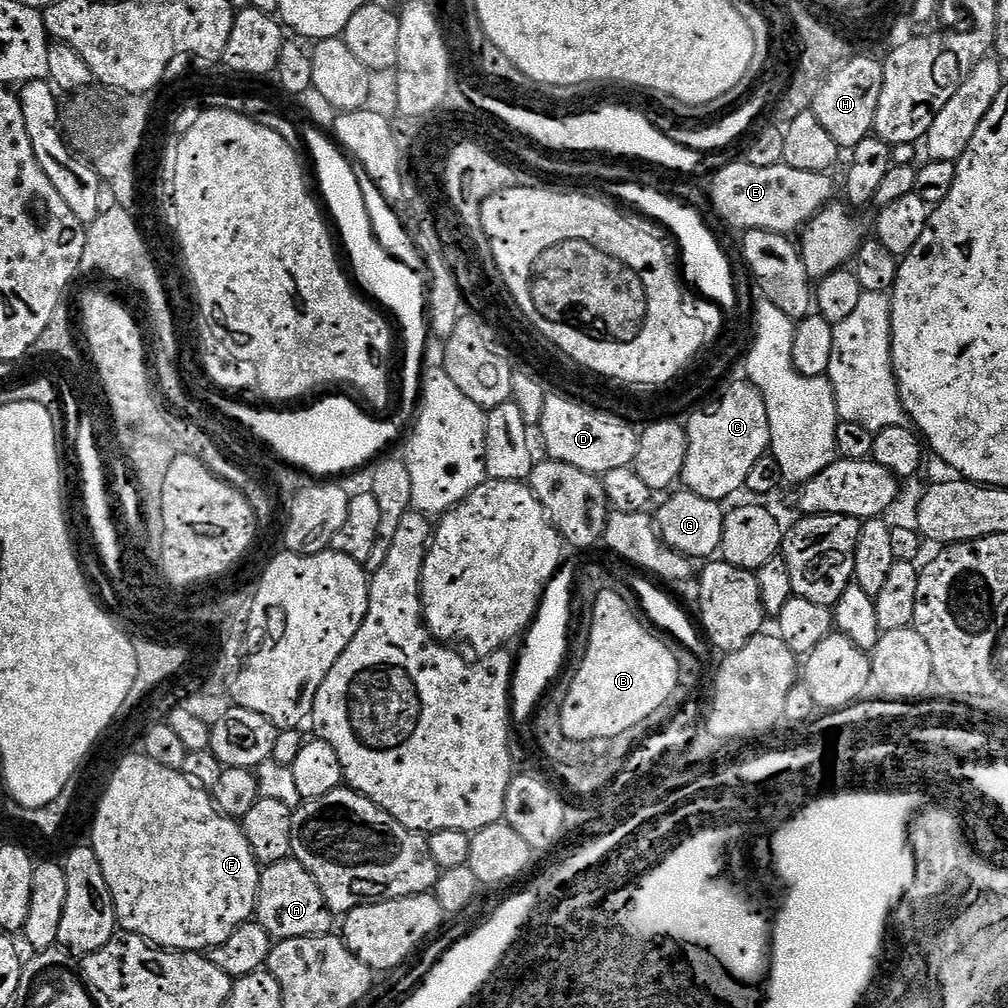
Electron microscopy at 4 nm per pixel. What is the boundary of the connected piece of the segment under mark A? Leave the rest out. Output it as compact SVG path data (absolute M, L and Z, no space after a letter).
M294 858L269 864L260 874L255 919L276 940L326 936L333 931L334 914L324 900L318 882Z

